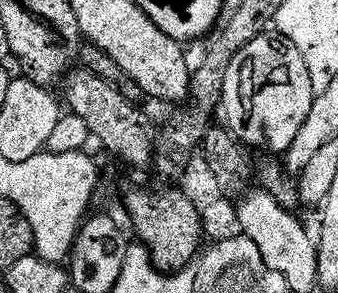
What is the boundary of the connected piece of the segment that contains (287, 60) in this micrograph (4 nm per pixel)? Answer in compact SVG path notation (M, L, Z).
M264 34L253 38L233 58L229 74L225 74L221 116L223 112L231 135L248 149L285 154L293 146L293 138L297 138L297 130L305 123L316 95L301 50L278 34Z

